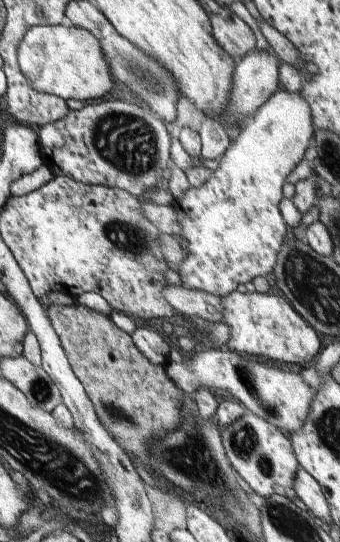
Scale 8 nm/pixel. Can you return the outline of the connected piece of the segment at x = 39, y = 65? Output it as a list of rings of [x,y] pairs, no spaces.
[[[69,24],[34,26],[19,45],[21,70],[39,92],[61,97],[63,100],[84,99],[96,101],[108,98],[113,75],[100,42],[87,29]]]

